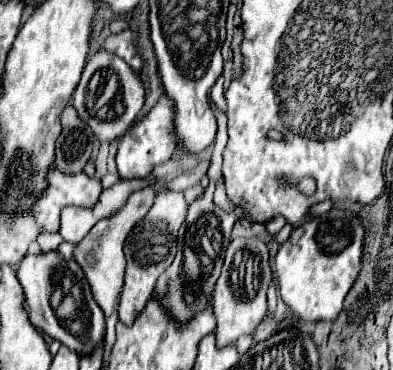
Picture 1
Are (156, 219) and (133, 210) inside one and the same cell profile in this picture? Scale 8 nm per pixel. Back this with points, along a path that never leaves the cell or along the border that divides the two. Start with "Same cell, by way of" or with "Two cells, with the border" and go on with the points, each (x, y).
Two cells, with the border (120, 291), (122, 291), (124, 284), (126, 258), (123, 248), (127, 236), (148, 214), (152, 203), (155, 201), (156, 193)

